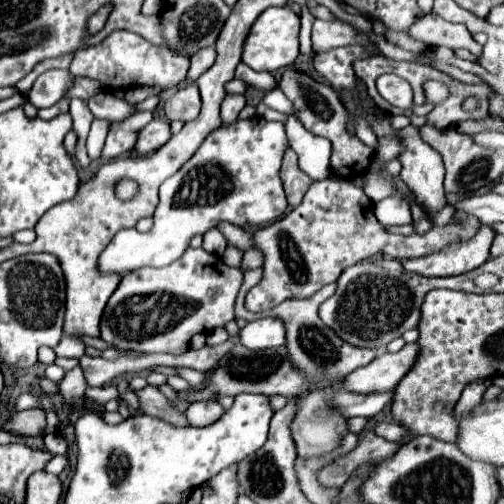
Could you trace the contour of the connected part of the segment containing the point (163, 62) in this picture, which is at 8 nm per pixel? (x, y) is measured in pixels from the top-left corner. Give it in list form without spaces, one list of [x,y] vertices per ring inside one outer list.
[[[116,30],[108,34],[100,44],[92,48],[84,48],[74,52],[70,72],[74,76],[86,76],[98,80],[102,90],[110,92],[114,88],[130,88],[130,86],[164,86],[172,88],[178,86],[188,72],[190,58],[180,56],[166,46],[154,46],[148,40],[142,40],[140,34],[128,30]]]

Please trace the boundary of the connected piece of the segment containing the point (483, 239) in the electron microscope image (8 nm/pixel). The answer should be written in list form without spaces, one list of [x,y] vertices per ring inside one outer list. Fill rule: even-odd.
[[[480,226],[476,236],[472,236],[470,240],[448,244],[448,248],[422,258],[404,260],[402,266],[404,270],[422,276],[458,276],[478,268],[490,258],[494,236],[496,230],[492,226]]]

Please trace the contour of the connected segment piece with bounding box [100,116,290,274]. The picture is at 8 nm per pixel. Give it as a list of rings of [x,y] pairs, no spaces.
[[[260,116],[224,124],[212,130],[202,142],[202,146],[196,150],[196,154],[160,186],[160,202],[154,212],[152,230],[146,234],[136,232],[136,228],[120,230],[100,256],[100,270],[124,274],[124,272],[138,270],[142,266],[154,266],[154,268],[168,266],[184,254],[184,250],[188,248],[194,236],[206,234],[208,230],[216,228],[220,222],[230,222],[240,228],[246,228],[246,226],[260,228],[276,222],[288,208],[286,194],[280,180],[280,164],[288,146],[290,144],[288,144],[284,126],[280,122],[268,122]]]

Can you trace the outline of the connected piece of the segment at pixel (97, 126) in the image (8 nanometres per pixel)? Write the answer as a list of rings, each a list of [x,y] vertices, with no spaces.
[[[94,120],[92,122],[92,128],[90,128],[90,134],[88,134],[88,142],[86,142],[90,160],[98,160],[100,158],[102,148],[104,148],[104,140],[106,140],[106,134],[108,134],[108,126],[110,126],[108,120]]]

